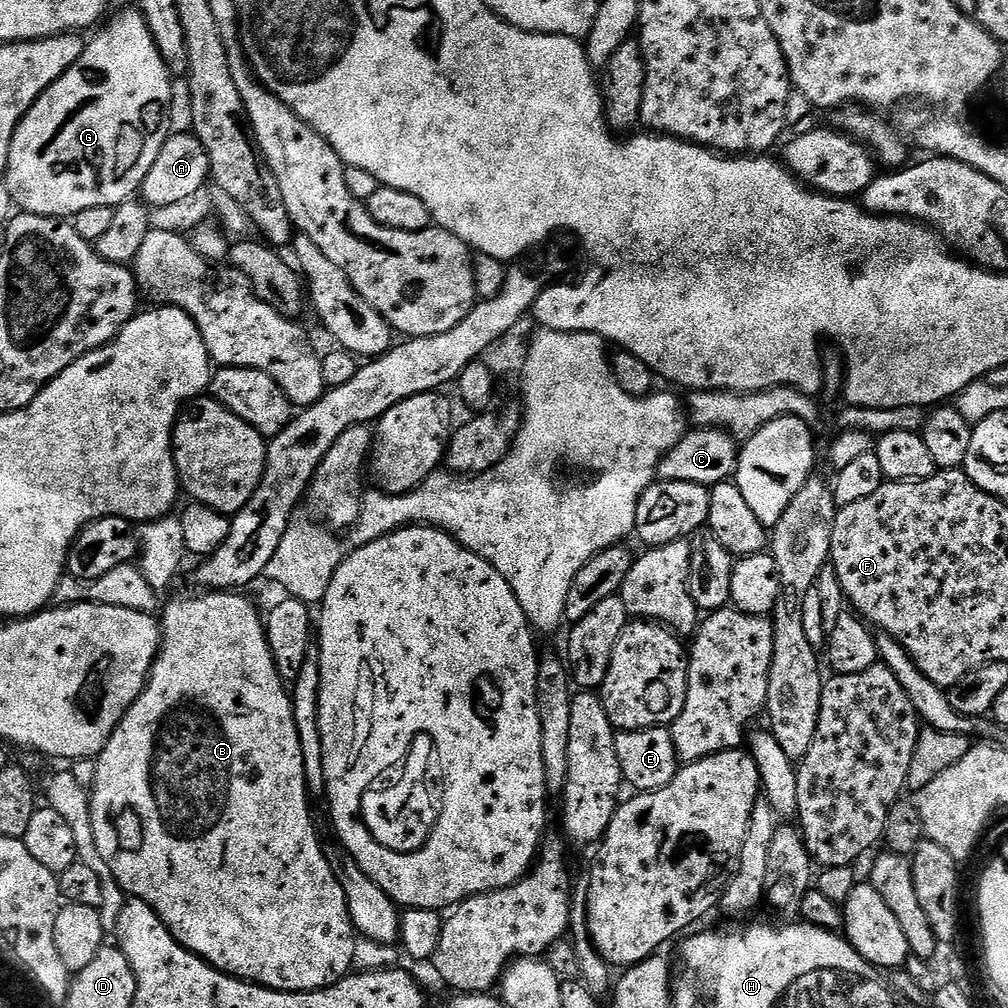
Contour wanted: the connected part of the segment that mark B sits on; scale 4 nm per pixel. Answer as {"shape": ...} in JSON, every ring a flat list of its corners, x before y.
{"shape":[[209,591,200,595,204,596,172,600,165,606,160,620,160,652,156,655,152,673,148,675,140,697,128,707,120,725,100,755,95,757,96,781,90,784,94,842,98,842,102,862,110,866,110,874,114,874,125,893,149,904,186,951,200,956,212,968,227,976,235,976,237,980,261,984,276,992,317,992,343,980,353,971,352,959,356,956,358,933,352,927,346,894,342,894,342,886,338,878,334,878,334,870,330,870,330,862,324,857,325,845,320,844,316,824,312,821,312,808,308,805,310,793,304,777,302,746,298,742,292,698,270,654,262,612,244,594,235,591]]}

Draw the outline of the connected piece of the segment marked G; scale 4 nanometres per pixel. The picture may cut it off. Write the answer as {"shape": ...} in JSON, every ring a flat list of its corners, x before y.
{"shape":[[133,10,133,12,120,12,116,17,114,16,95,33,97,36,92,41,89,39,85,43,84,52,78,58,78,62,74,62,74,66,70,66,70,70,63,72,32,103,30,110,25,114,22,122,16,128,14,138,10,142,6,187,12,196,13,205,21,213,29,216,75,218,82,210,91,210,93,206,116,208,123,204,125,200,133,199,139,193,140,187,144,185,146,174,150,174,150,166,154,166,154,158,158,158,162,146,168,141,170,135,170,129,168,129,168,111,172,108,172,83,174,83,174,77,168,71,166,62,162,62,162,54,158,54,158,46,150,34,148,19,144,17,143,13,139,10]]}

